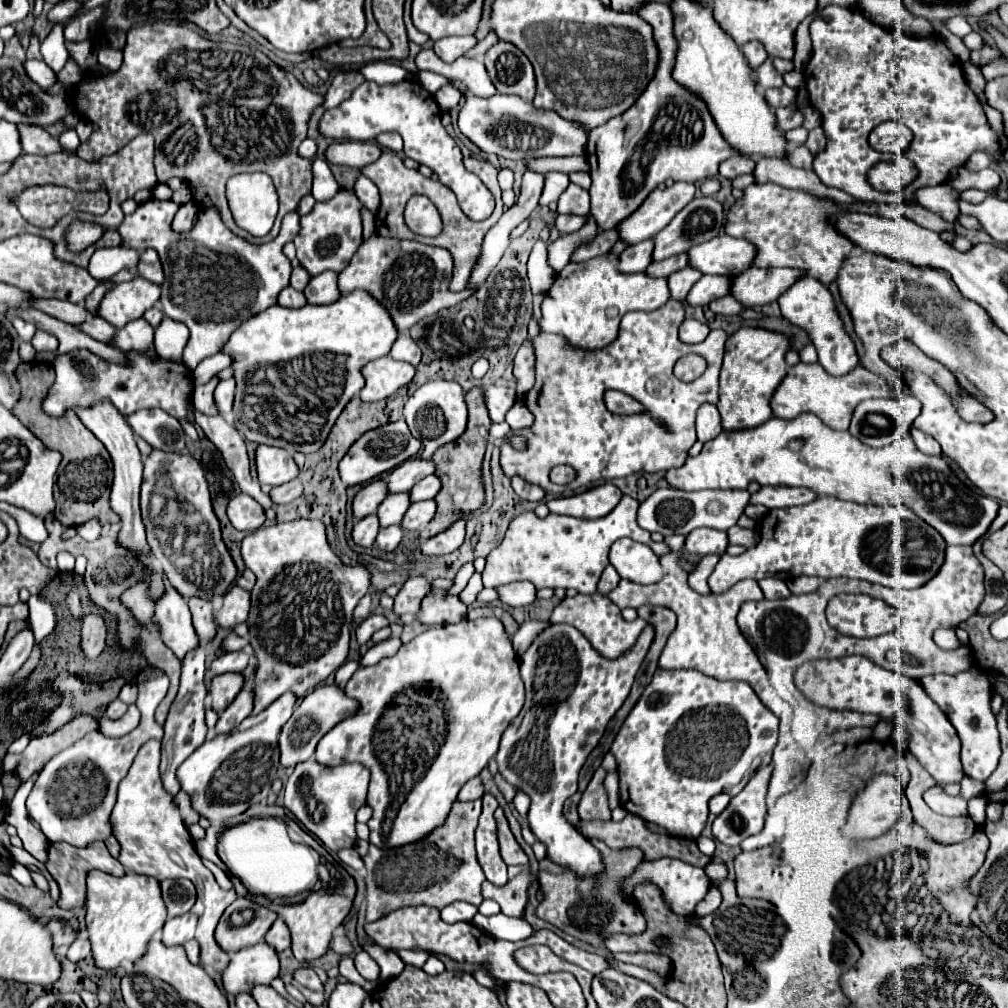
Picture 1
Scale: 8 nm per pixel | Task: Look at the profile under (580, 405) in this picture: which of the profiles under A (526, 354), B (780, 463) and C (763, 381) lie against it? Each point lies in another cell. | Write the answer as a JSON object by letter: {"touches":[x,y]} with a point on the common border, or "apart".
{"A":{"touches":[534,368]},"B":{"touches":[679,466]},"C":{"touches":[720,369]}}

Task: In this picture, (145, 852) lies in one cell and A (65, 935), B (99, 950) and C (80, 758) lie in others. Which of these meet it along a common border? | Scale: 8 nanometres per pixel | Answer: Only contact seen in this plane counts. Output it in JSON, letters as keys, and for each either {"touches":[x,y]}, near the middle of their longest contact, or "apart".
{"A":"apart","B":{"touches":[144,874]},"C":{"touches":[122,780]}}

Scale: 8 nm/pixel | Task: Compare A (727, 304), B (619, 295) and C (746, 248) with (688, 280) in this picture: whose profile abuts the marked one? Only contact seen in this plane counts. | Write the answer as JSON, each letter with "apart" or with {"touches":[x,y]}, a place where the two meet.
{"A":"apart","B":{"touches":[669,288]},"C":{"touches":[696,268]}}

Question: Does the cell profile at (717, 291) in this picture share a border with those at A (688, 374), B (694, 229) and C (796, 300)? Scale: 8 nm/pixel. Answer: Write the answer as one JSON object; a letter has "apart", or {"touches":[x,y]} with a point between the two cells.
{"A":"apart","B":"apart","C":"apart"}

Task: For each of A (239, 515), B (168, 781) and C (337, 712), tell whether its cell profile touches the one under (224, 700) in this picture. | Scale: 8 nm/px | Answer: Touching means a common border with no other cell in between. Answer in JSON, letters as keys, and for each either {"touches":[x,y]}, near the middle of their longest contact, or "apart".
{"A":"apart","B":{"touches":[207,695]},"C":"apart"}

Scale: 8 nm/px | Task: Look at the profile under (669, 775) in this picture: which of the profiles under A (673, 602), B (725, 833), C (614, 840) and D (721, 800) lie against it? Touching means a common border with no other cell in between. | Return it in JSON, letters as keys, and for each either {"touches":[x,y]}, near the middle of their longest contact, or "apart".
{"A":{"touches":[720,680]},"B":{"touches":[749,779]},"C":{"touches":[638,816]},"D":{"touches":[716,795]}}

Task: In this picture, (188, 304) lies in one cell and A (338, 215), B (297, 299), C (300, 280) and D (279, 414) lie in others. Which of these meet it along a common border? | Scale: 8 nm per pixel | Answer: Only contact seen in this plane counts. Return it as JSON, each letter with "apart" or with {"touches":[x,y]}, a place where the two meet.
{"A":{"touches":[299,229]},"B":{"touches":[279,293]},"C":{"touches":[290,276]},"D":{"touches":[246,321]}}

